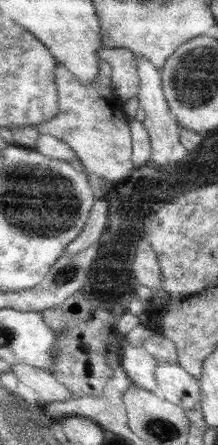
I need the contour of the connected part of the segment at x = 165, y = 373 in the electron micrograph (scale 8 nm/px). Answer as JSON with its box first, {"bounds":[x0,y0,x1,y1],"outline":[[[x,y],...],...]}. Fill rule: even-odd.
{"bounds":[156,362,202,410],"outline":[[[158,362],[156,364],[156,383],[162,396],[170,402],[176,402],[184,410],[201,410],[202,393],[198,380],[178,364]]]}

